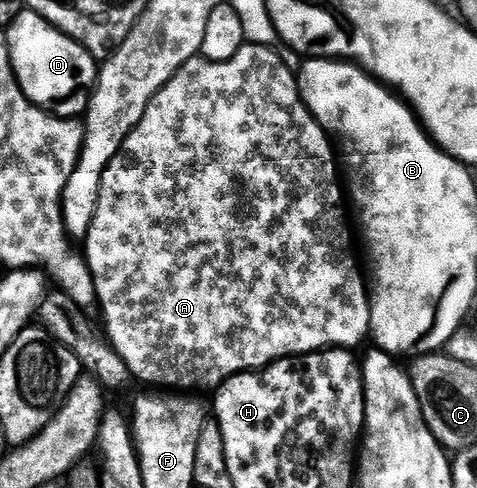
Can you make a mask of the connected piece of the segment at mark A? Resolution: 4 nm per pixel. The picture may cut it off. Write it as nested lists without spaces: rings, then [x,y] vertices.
[[[245,43],[232,58],[226,61],[212,61],[205,58],[188,60],[176,71],[174,78],[170,78],[170,82],[166,82],[166,86],[162,86],[162,90],[158,90],[158,94],[152,99],[150,106],[146,106],[146,114],[142,114],[138,126],[134,126],[134,130],[122,142],[118,154],[102,174],[102,186],[100,187],[100,197],[96,203],[94,222],[86,234],[85,240],[88,241],[85,242],[84,248],[82,247],[83,255],[88,261],[88,269],[92,271],[93,285],[96,287],[95,303],[98,308],[100,306],[101,310],[104,311],[102,328],[106,333],[106,339],[116,349],[120,358],[126,362],[126,366],[131,370],[137,381],[145,380],[146,383],[157,384],[160,388],[209,388],[209,390],[215,390],[239,372],[267,368],[276,360],[281,360],[287,356],[304,356],[308,352],[323,352],[325,348],[356,350],[356,347],[364,339],[366,341],[369,339],[372,326],[370,288],[367,283],[364,285],[364,276],[356,269],[356,256],[352,253],[352,236],[348,233],[348,220],[344,217],[346,192],[342,187],[342,180],[340,184],[339,178],[336,177],[338,156],[334,151],[334,144],[331,144],[331,142],[333,143],[329,133],[325,132],[323,126],[313,118],[311,110],[304,105],[304,99],[300,96],[297,73],[285,66],[279,51],[272,48],[263,48],[260,44]]]

